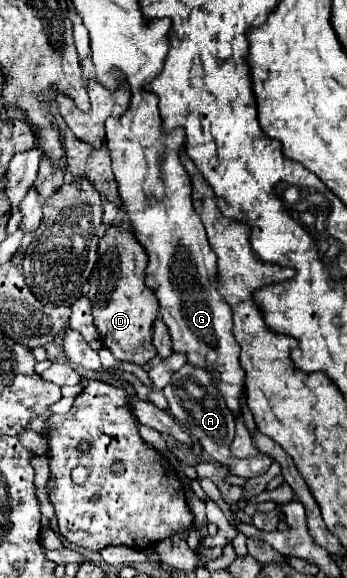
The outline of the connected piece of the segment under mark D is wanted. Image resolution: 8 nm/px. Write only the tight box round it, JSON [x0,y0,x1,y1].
[89,224,159,366]

